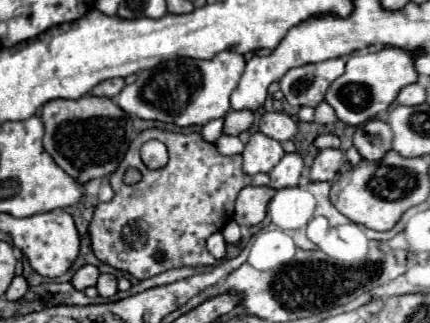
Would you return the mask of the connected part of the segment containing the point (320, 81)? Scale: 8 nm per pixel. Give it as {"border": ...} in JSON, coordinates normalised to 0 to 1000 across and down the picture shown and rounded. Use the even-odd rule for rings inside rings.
{"border":[[[770,180],[737,198],[709,198],[695,211],[677,211],[653,248],[653,285],[677,328],[723,328],[751,316],[751,291],[760,291],[760,266],[788,241],[802,217],[798,180]]]}

